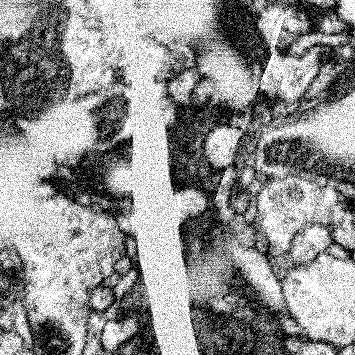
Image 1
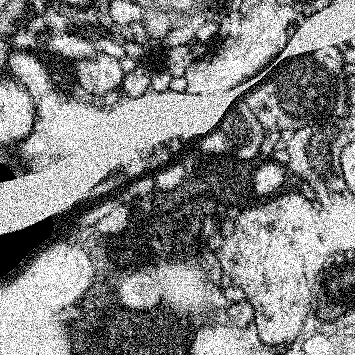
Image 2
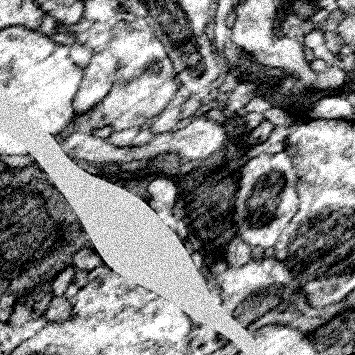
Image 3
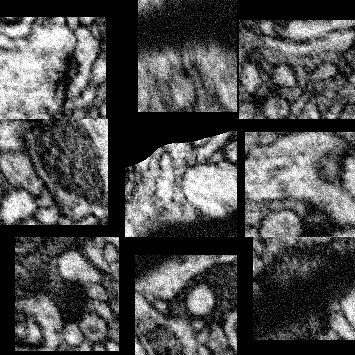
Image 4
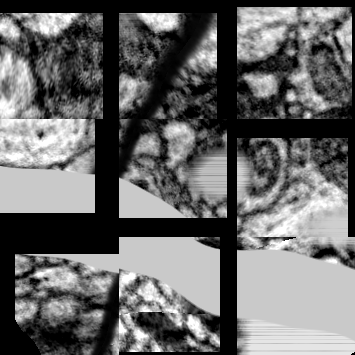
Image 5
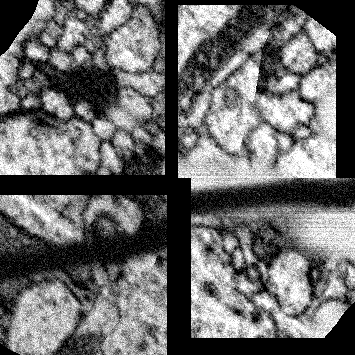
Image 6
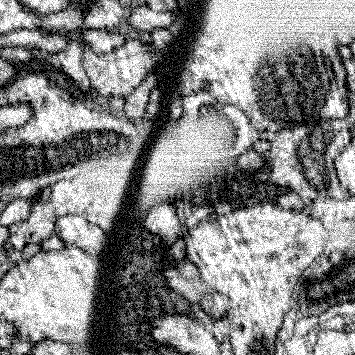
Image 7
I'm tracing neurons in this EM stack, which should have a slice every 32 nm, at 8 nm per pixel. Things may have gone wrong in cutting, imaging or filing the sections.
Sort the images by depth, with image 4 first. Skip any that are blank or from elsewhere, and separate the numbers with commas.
4, 2, 5, 6, 7, 1, 3

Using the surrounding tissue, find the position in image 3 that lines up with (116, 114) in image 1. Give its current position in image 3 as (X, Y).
(268, 185)

